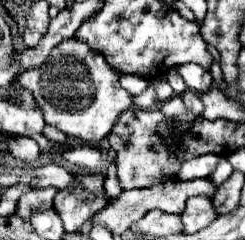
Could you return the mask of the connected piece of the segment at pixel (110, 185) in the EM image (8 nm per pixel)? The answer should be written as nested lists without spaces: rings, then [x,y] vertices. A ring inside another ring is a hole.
[[[109,164],[107,176],[105,176],[105,190],[107,190],[107,194],[121,194],[121,190],[123,190],[119,184],[119,178],[117,178],[115,164]]]

